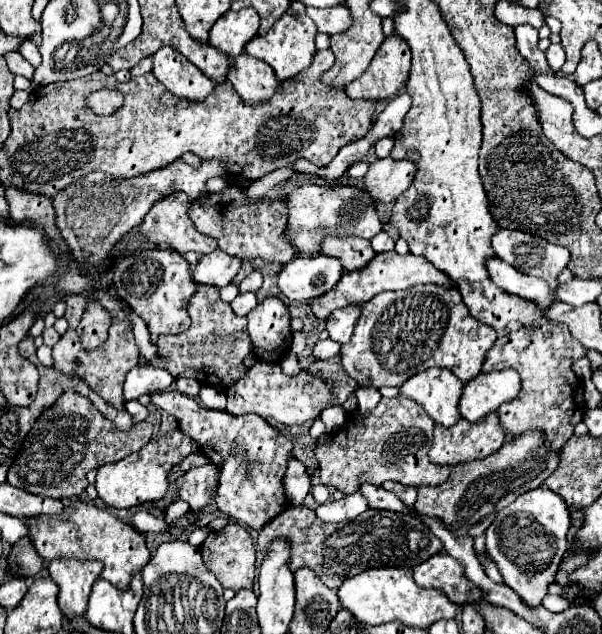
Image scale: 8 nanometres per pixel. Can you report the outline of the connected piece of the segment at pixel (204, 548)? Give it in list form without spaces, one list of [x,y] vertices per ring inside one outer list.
[[[229,523],[223,531],[211,531],[201,545],[201,555],[207,569],[217,577],[223,589],[253,589],[255,581],[255,533],[239,523]]]

